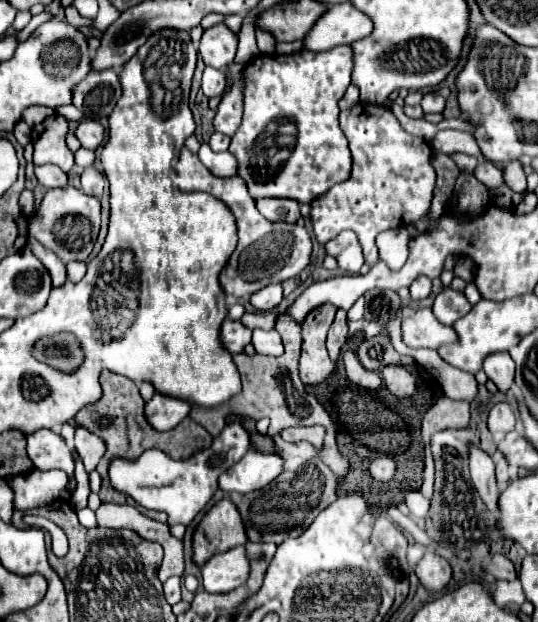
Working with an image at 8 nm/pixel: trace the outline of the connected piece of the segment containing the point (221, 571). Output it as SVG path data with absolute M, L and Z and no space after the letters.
M235 547L227 553L211 557L201 567L203 587L209 593L229 593L243 585L249 577L249 559L245 547Z

